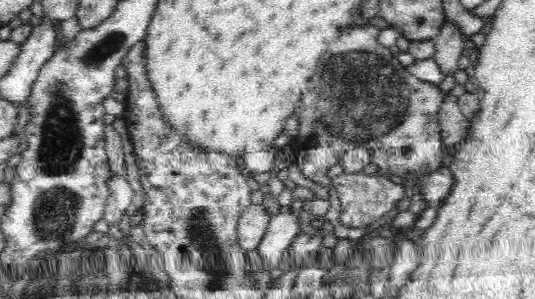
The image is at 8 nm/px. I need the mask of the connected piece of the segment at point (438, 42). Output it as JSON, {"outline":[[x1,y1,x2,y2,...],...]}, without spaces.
{"outline":[[446,17,440,34,432,39,435,45,434,59,438,62,443,75,453,75,458,67,458,59,462,57,462,49,468,45,462,38,455,21]]}

